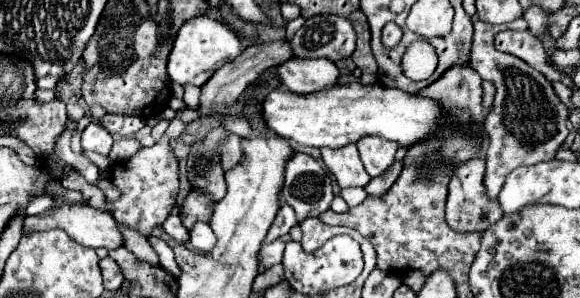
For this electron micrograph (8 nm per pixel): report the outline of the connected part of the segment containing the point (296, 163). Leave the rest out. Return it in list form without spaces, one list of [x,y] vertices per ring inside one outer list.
[[[294,152],[286,162],[282,198],[288,202],[302,222],[306,216],[320,216],[334,200],[332,180],[328,172],[312,156]]]

